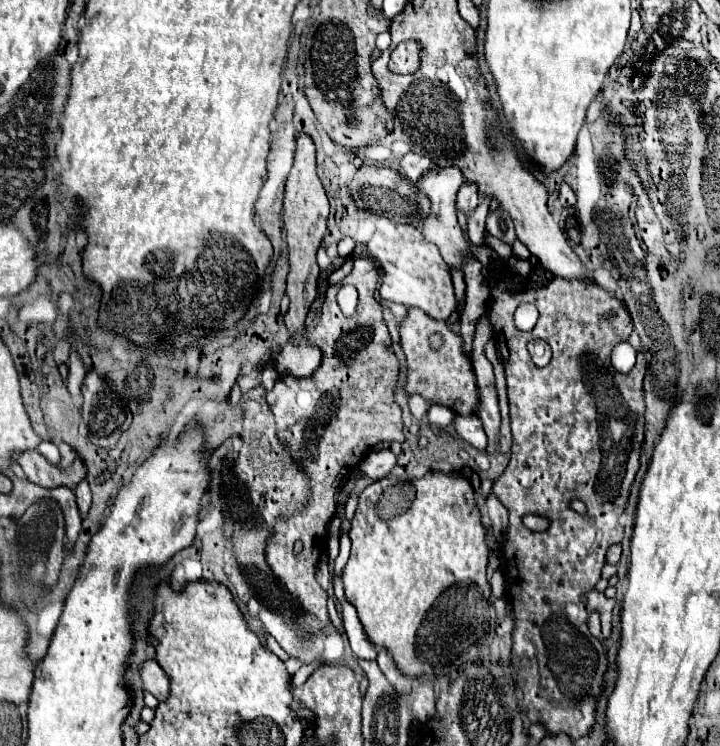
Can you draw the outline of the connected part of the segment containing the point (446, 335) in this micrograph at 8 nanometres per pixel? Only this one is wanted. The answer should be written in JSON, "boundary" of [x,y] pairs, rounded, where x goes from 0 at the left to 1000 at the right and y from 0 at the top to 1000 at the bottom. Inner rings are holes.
{"boundary":[[[567,416],[567,426],[556,432],[556,450],[569,491],[564,525],[569,531],[581,525],[594,539],[617,542],[644,558],[658,555],[664,547],[664,517],[661,517],[658,493],[650,485],[650,480],[642,475],[642,453],[625,445],[619,432],[606,432],[603,426],[594,426],[586,416]],[[600,448],[614,450],[614,464],[608,469],[600,469],[597,464]]]}

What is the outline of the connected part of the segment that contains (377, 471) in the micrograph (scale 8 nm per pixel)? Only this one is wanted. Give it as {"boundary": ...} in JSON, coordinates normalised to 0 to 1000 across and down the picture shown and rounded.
{"boundary":[[[533,601],[533,603],[517,603],[514,609],[508,609],[500,619],[500,630],[506,635],[511,635],[514,641],[519,643],[528,643],[533,641],[547,625],[550,625],[553,614],[550,609],[542,603],[542,601]]]}

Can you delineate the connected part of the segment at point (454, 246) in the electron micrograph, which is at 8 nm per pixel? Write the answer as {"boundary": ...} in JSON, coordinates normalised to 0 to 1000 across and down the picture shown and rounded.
{"boundary":[[[625,223],[625,225],[614,225],[614,228],[594,228],[586,236],[586,241],[578,247],[578,252],[586,260],[594,260],[594,265],[600,265],[600,287],[589,295],[586,314],[608,330],[614,346],[633,362],[642,362],[644,351],[658,346],[658,340],[653,338],[656,327],[653,327],[647,311],[639,306],[636,292],[633,292],[633,260],[636,260],[636,252],[642,244],[644,244],[642,228],[636,228],[636,223]]]}

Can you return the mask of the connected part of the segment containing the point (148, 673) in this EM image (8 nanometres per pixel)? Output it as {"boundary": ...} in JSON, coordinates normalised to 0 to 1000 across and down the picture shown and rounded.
{"boundary":[[[217,882],[206,885],[197,898],[197,912],[200,912],[200,920],[208,930],[214,930],[222,941],[228,941],[233,936],[233,925],[236,925],[236,909],[233,903],[222,895],[222,890],[217,887]]]}

